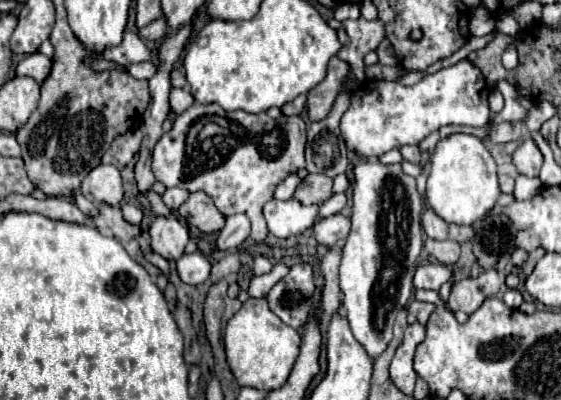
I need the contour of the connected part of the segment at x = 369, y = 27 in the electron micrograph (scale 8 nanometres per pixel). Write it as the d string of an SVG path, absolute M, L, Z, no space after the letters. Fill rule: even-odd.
M356 18L356 20L344 20L344 30L350 38L350 44L340 48L338 58L344 60L350 66L348 78L364 82L364 56L372 50L378 48L378 44L384 38L384 22L380 18L376 20L366 20L366 18Z

